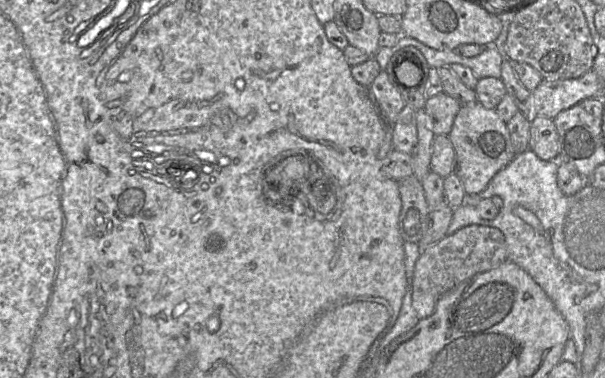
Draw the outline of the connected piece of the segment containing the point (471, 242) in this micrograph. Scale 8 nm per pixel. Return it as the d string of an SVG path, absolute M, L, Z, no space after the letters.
M469 225L447 235L422 250L413 276L412 305L419 320L431 316L438 300L467 279L489 271L507 260L507 247L503 233L494 227Z

